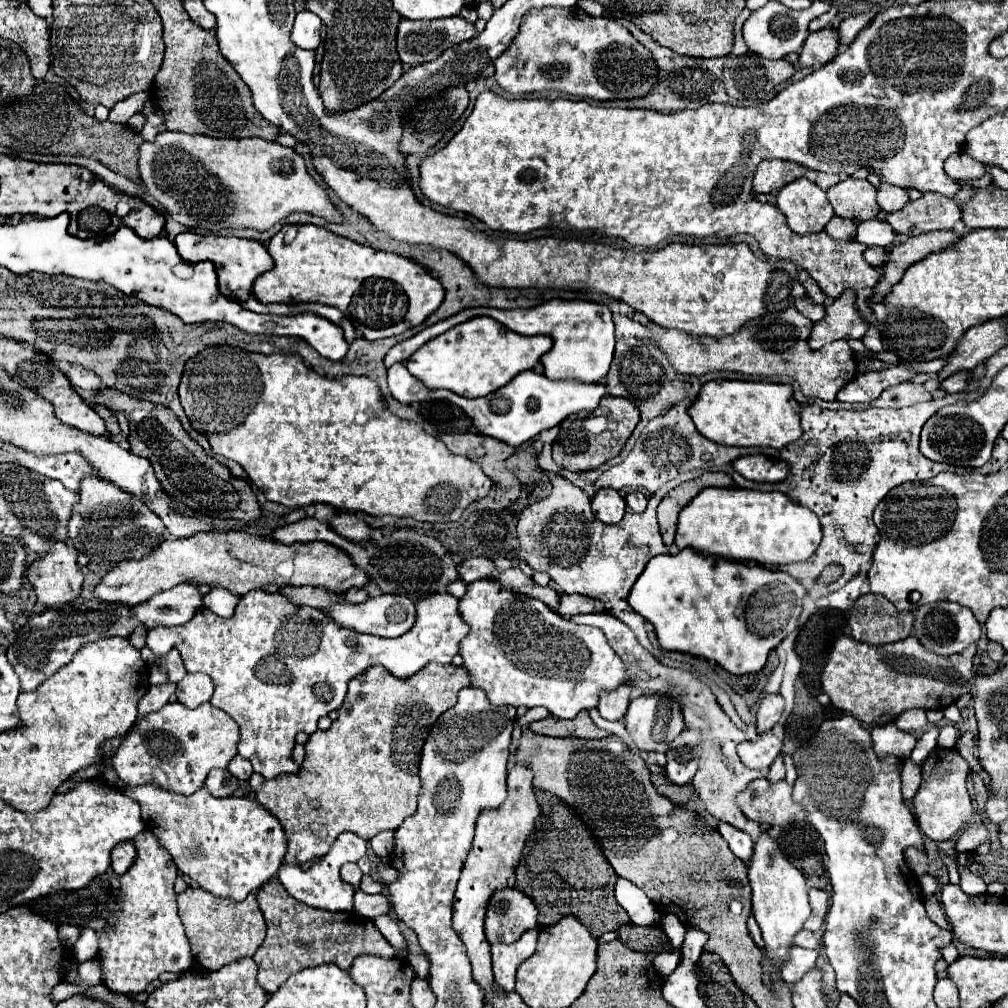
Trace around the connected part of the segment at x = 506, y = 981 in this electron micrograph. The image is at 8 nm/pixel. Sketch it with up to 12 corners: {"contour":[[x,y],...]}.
{"contour":[[538,928],[492,946],[496,984],[514,990],[514,974],[536,950]]}

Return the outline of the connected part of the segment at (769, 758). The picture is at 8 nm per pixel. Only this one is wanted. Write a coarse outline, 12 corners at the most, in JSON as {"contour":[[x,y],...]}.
{"contour":[[772,732],[738,744],[740,760],[764,774],[782,750]]}

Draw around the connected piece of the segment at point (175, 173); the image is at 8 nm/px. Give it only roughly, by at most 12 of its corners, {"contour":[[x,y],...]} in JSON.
{"contour":[[164,130],[140,176],[188,228],[346,218],[292,148]]}

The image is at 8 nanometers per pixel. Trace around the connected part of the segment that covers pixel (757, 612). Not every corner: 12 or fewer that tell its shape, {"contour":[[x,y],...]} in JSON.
{"contour":[[654,556],[628,604],[664,650],[762,670],[806,590],[786,572]]}

